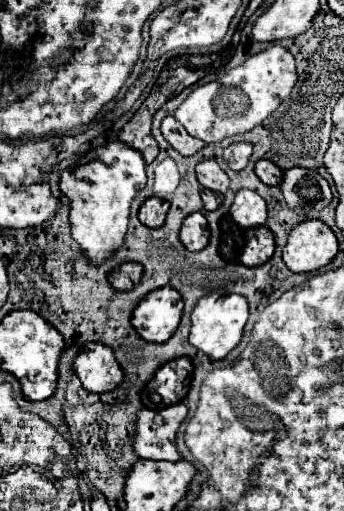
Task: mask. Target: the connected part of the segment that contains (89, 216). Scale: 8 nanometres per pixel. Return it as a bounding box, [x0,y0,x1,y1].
[59,141,145,267]

